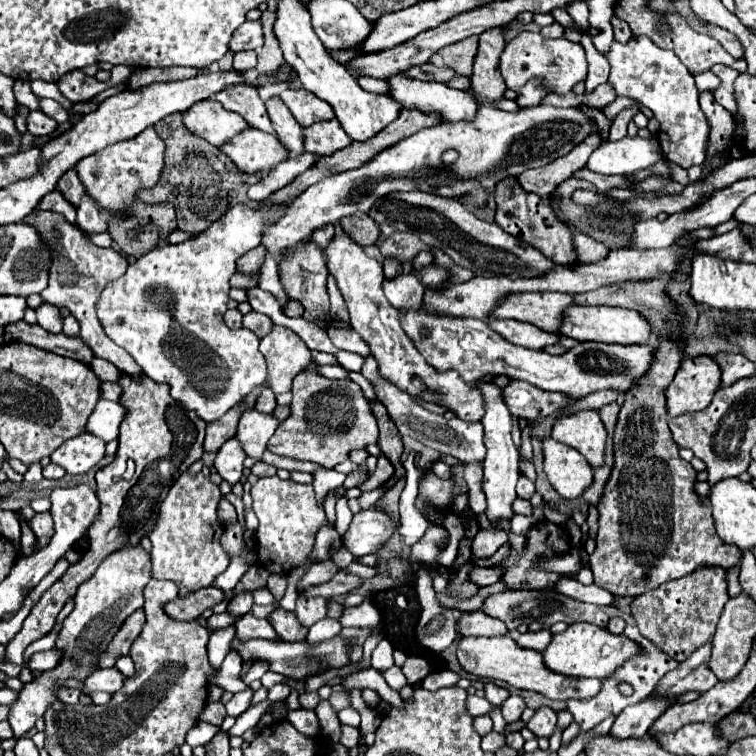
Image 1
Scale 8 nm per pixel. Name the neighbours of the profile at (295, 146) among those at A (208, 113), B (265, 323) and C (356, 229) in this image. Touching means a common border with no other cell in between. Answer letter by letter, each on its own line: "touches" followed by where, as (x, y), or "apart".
A: apart
B: apart
C: apart

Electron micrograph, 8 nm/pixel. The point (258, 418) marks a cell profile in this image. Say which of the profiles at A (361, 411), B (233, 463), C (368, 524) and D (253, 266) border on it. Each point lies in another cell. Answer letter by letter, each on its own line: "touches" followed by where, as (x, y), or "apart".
A: touches (272, 435)
B: touches (240, 446)
C: apart
D: apart

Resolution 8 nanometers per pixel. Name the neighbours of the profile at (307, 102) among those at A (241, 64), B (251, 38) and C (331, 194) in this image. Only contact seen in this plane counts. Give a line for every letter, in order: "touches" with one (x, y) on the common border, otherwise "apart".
A: apart
B: apart
C: apart

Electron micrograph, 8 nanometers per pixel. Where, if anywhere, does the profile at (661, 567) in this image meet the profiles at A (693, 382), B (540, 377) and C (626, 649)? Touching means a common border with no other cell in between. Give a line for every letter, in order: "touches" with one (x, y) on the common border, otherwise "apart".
A: touches (668, 387)
B: touches (645, 376)
C: apart

